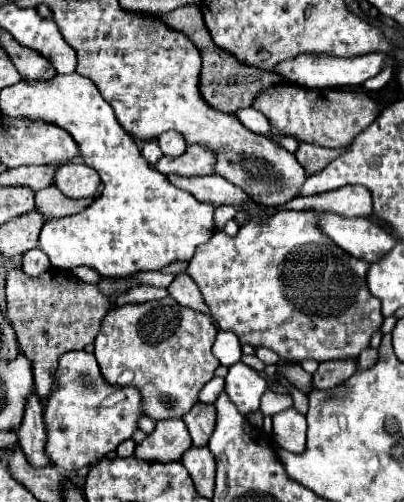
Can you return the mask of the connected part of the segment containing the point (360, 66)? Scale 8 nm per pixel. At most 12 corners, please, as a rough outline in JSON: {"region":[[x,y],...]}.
{"region":[[386,55],[296,57],[282,77],[308,89],[356,87]]}

